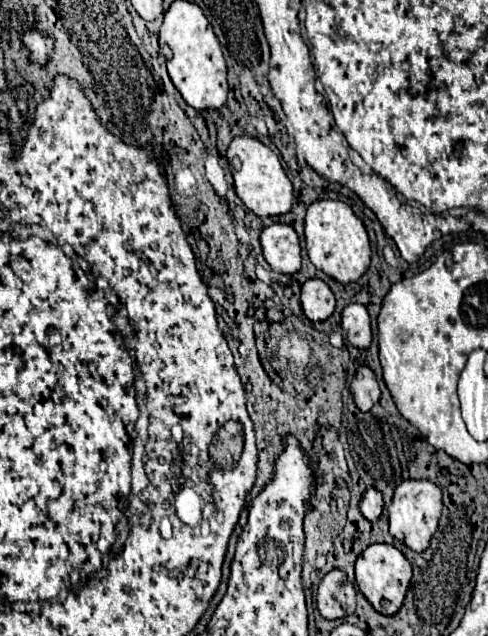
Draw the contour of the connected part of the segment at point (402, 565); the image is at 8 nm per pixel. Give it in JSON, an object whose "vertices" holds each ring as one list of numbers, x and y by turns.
{"vertices":[[374,543,366,547,358,561,356,561,356,583,358,589,364,593,364,597,372,603,372,607,382,615,394,615,408,591,412,579,412,565,408,565,408,559,388,543]]}

